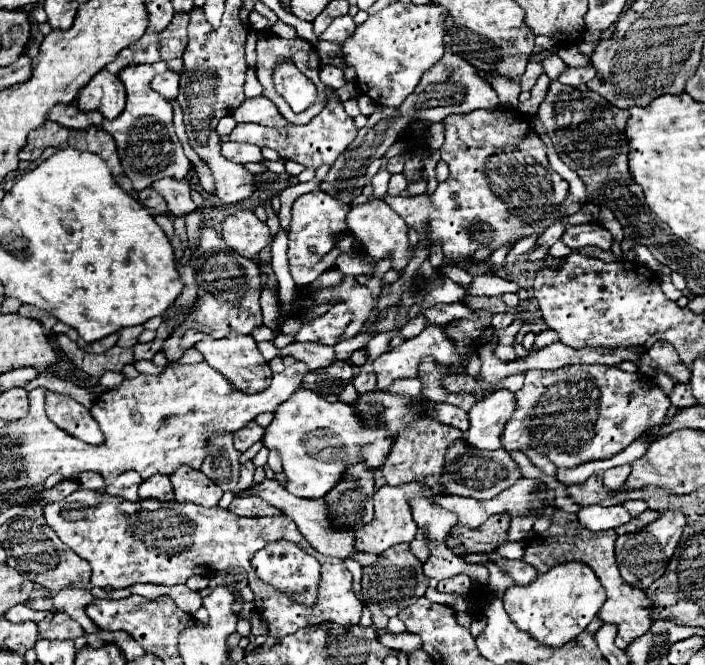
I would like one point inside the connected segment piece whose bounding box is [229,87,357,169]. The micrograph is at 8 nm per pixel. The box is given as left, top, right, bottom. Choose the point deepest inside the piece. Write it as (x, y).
(321, 141)

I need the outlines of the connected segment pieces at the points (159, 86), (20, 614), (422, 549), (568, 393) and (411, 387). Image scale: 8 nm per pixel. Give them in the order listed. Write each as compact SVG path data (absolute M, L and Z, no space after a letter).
M165 71L163 75L155 75L151 81L151 89L171 101L177 97L177 91L179 91L179 75L175 75L173 71Z
M15 605L15 607L5 615L5 619L11 621L11 623L23 623L23 621L39 623L39 621L51 621L51 613L49 613L49 611L33 611L33 609L29 609L27 605Z
M419 529L417 531L417 535L415 535L415 539L411 541L411 553L419 559L419 561L427 561L429 559L429 547L427 547L427 533L425 533L425 529Z
M569 365L555 371L527 371L525 385L515 393L515 401L515 415L507 421L501 435L505 451L515 451L535 443L535 449L549 457L557 467L577 467L587 461L617 455L643 435L647 423L661 423L671 407L669 397L651 377L641 373L625 373L619 367L607 365Z
M399 379L399 381L391 383L387 391L393 395L417 397L417 395L421 395L421 383L419 383L419 379Z

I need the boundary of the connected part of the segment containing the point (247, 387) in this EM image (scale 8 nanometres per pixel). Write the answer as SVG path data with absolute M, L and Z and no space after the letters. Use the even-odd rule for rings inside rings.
M229 335L227 339L219 339L219 341L199 341L195 345L195 349L199 349L203 359L213 369L217 369L237 391L257 393L257 391L263 391L271 385L273 373L271 373L267 361L263 359L263 355L259 353L257 343L251 335Z

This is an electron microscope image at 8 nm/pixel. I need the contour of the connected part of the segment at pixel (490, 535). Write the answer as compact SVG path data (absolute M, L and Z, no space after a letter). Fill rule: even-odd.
M495 515L477 529L455 525L449 531L445 543L459 557L469 553L493 553L499 543L507 541L509 521L511 521L509 515Z

